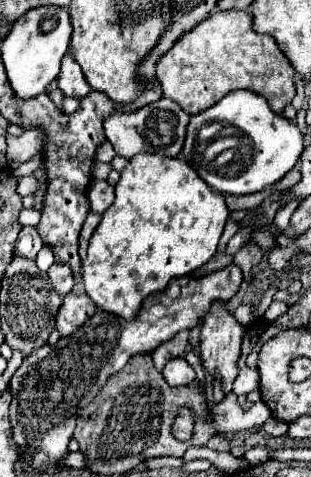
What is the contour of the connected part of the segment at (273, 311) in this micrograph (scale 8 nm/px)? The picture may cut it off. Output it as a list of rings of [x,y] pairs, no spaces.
[[[272,301],[272,305],[268,307],[268,311],[264,313],[264,321],[272,323],[278,315],[284,315],[288,311],[288,305],[284,301]]]

